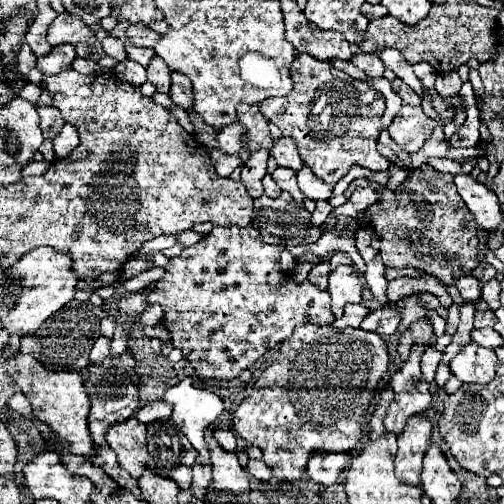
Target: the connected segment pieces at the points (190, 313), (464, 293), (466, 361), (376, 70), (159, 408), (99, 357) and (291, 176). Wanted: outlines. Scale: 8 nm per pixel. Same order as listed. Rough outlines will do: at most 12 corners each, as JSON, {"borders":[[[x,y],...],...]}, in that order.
{"borders":[[[249,227],[169,259],[149,303],[201,379],[233,379],[327,291]],[[473,275],[457,279],[463,299],[477,301],[481,297],[481,281]],[[465,345],[449,363],[463,383],[495,377],[495,351]],[[355,53],[351,63],[367,73],[381,77],[383,61],[373,53]],[[155,401],[137,411],[137,419],[145,425],[167,419],[171,405]],[[109,339],[95,341],[89,363],[101,363],[109,355]],[[277,167],[271,173],[279,189],[295,199],[299,209],[303,195],[297,187],[293,169]]]}

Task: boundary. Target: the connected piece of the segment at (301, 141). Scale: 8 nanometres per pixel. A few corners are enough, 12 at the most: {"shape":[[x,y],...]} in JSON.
{"shape":[[307,53],[259,109],[327,185],[377,153],[385,97]]}

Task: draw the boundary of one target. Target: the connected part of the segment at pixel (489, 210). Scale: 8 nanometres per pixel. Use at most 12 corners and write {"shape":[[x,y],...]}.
{"shape":[[471,175],[455,185],[477,225],[491,235],[503,223],[495,193]]}

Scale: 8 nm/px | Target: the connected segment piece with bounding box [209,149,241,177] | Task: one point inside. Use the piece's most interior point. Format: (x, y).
(225, 164)

